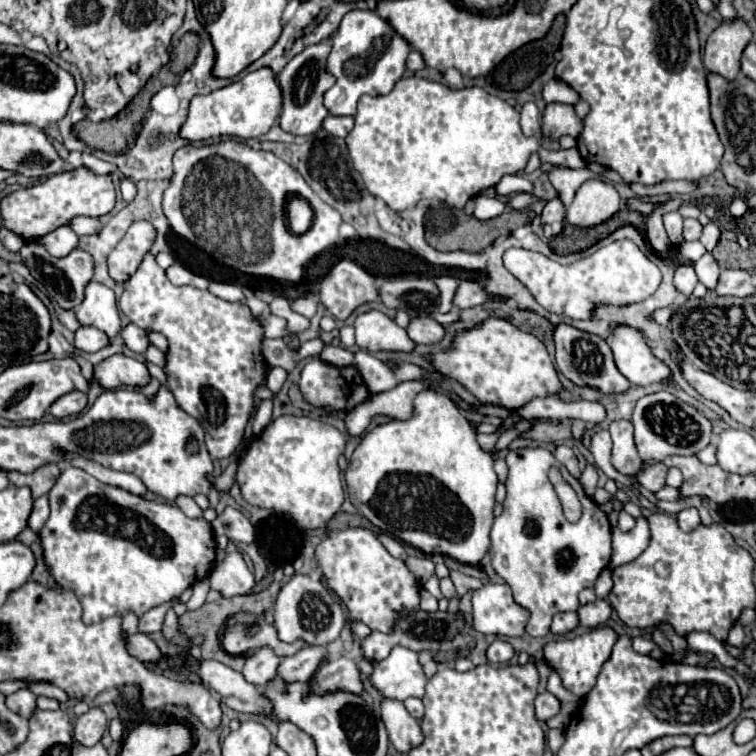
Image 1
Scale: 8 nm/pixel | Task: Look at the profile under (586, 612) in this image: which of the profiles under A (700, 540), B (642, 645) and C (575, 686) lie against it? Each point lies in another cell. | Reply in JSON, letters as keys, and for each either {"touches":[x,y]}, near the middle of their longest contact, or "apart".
{"A":{"touches":[608,602]},"B":"apart","C":{"touches":[597,627]}}

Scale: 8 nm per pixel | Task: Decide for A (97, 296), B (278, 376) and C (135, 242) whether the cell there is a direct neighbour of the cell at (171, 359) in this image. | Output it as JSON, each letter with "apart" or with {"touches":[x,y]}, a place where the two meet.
{"A":{"touches":[118,307]},"B":{"touches":[265,375]},"C":{"touches":[136,268]}}

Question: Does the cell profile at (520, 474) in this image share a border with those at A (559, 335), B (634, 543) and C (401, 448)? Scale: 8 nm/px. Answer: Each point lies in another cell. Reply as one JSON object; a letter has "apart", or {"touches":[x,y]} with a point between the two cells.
{"A":"apart","B":{"touches":[611,547]},"C":{"touches":[489,535]}}

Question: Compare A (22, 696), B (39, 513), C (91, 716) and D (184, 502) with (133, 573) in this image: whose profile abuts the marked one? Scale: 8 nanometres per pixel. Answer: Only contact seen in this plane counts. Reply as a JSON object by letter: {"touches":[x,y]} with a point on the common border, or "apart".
{"A":"apart","B":{"touches":[48,515]},"C":"apart","D":{"touches":[186,514]}}

